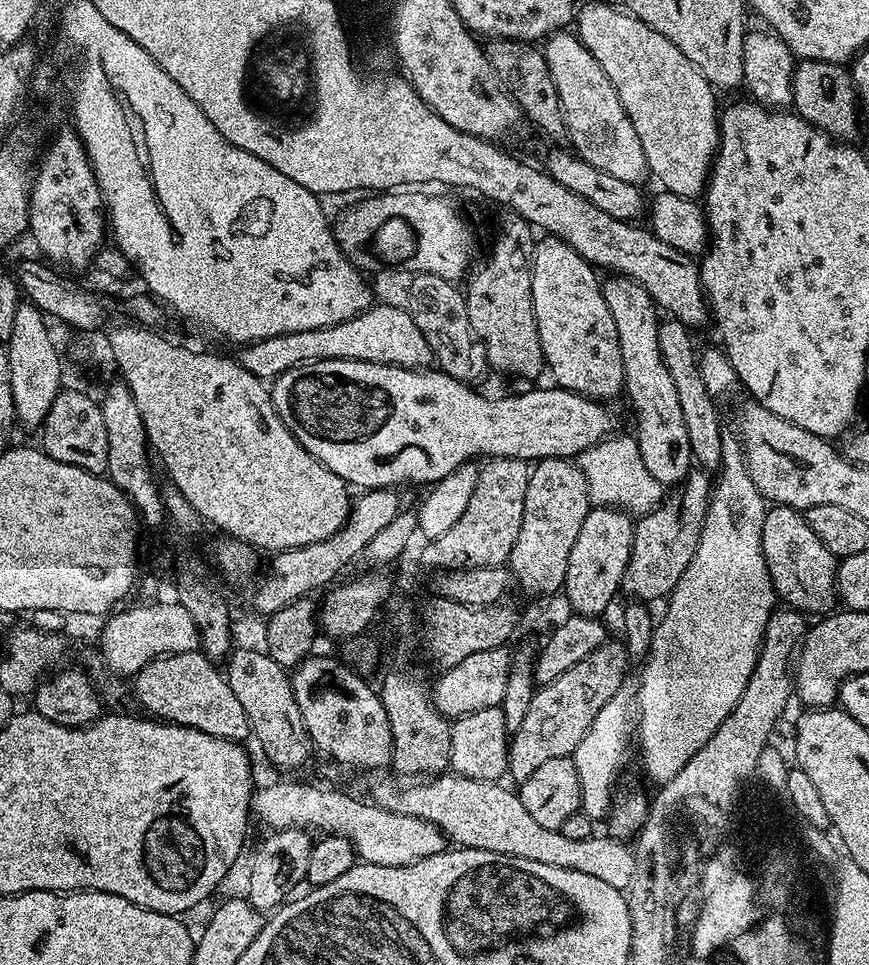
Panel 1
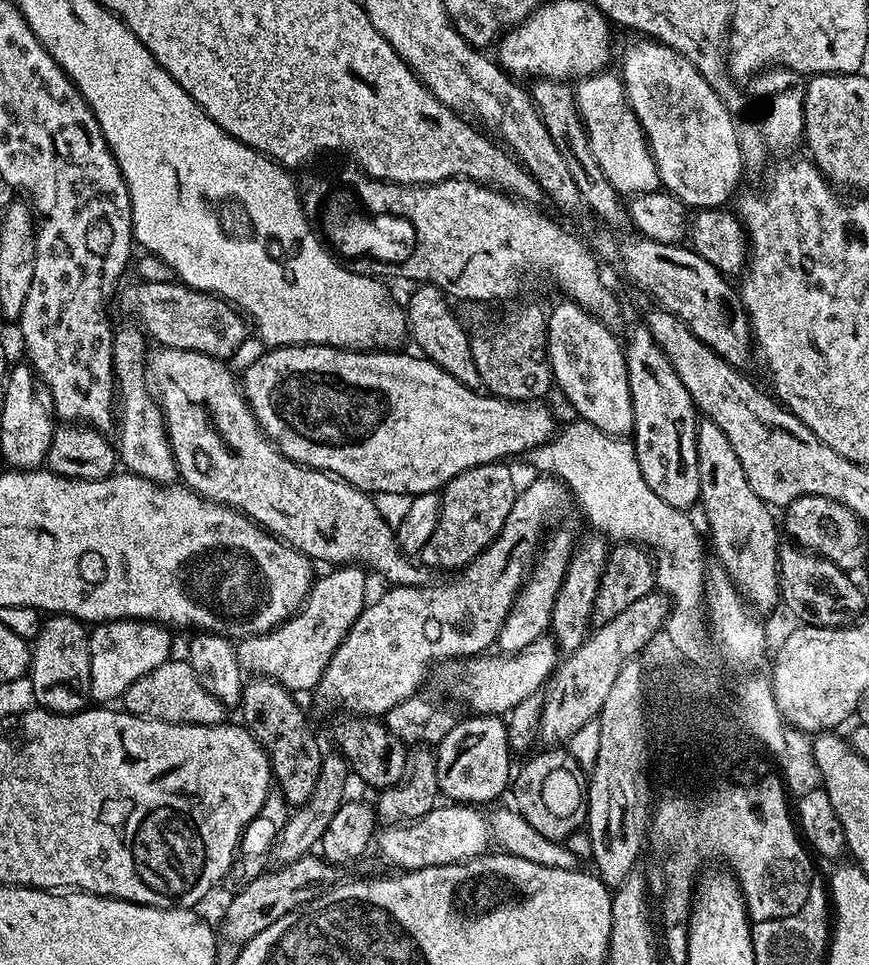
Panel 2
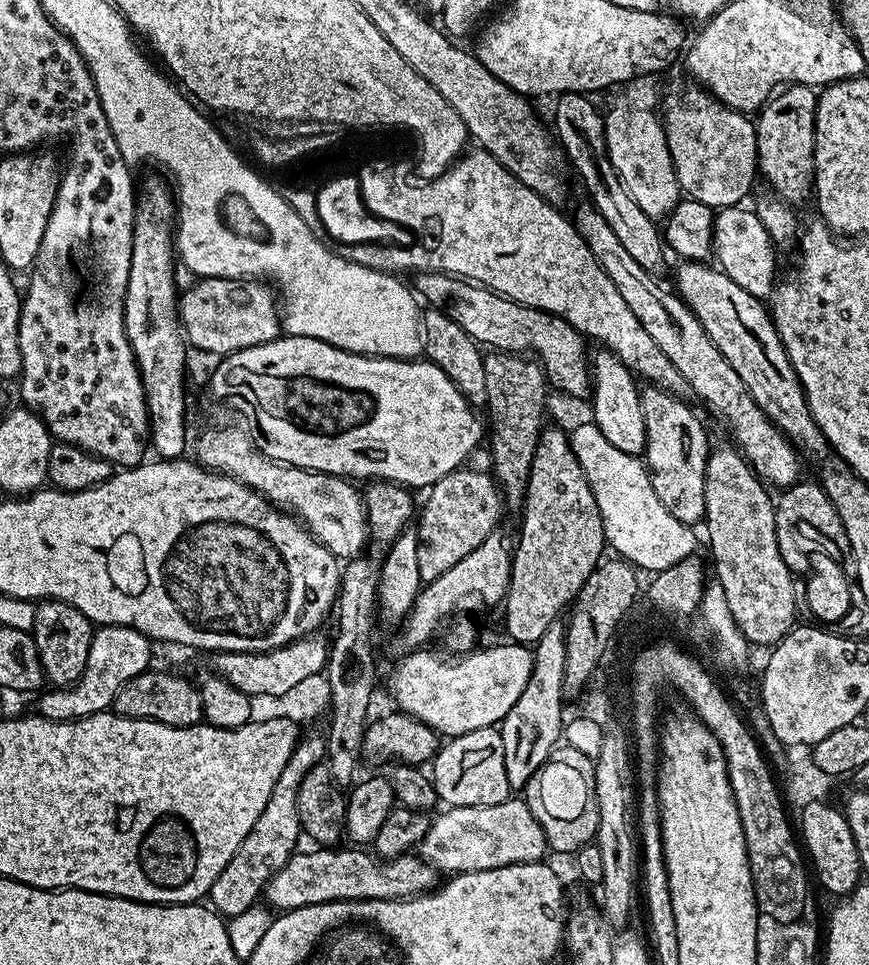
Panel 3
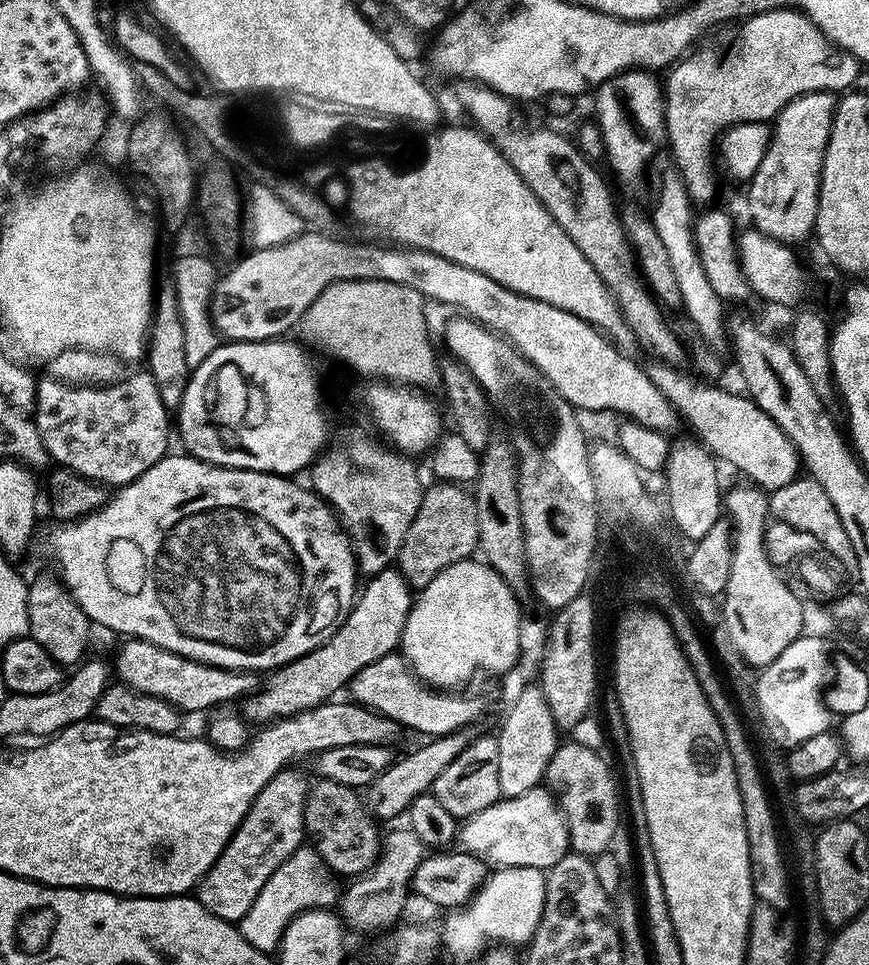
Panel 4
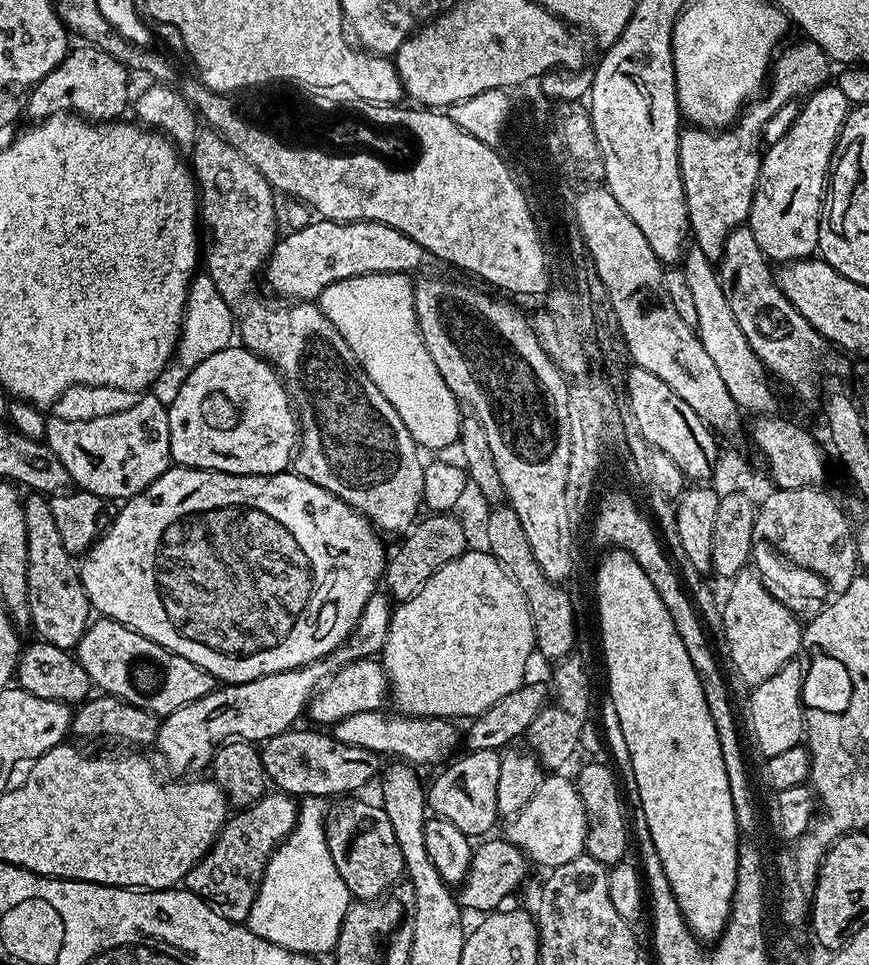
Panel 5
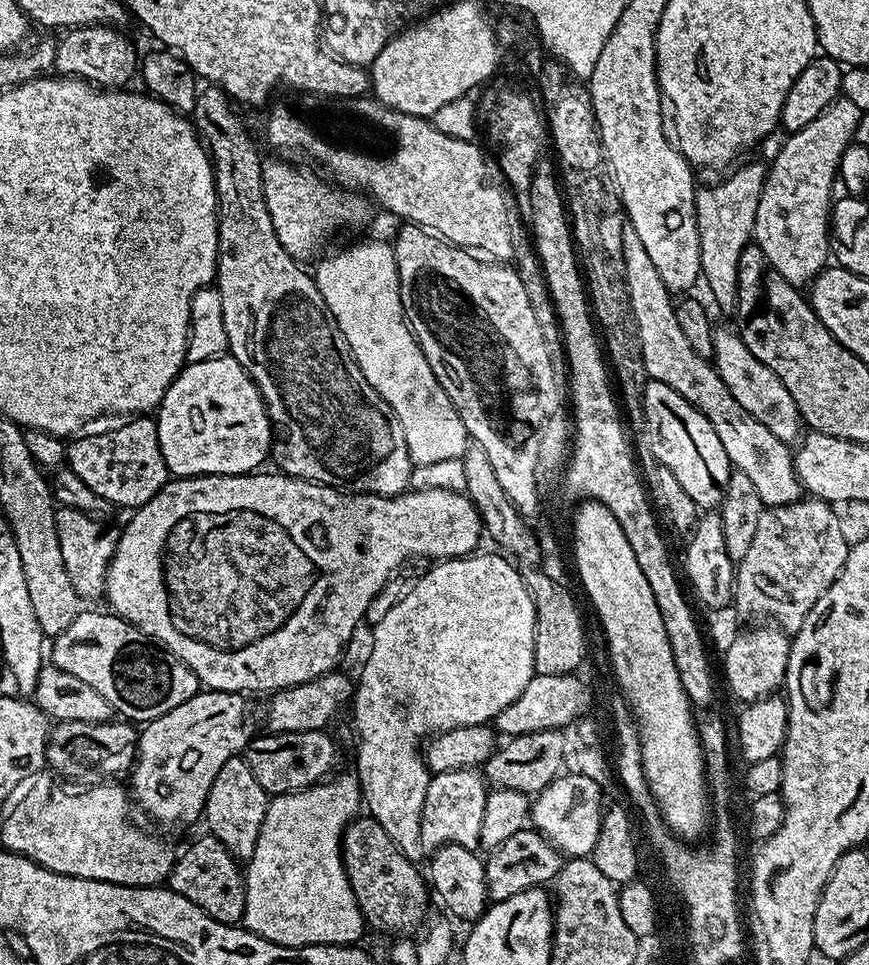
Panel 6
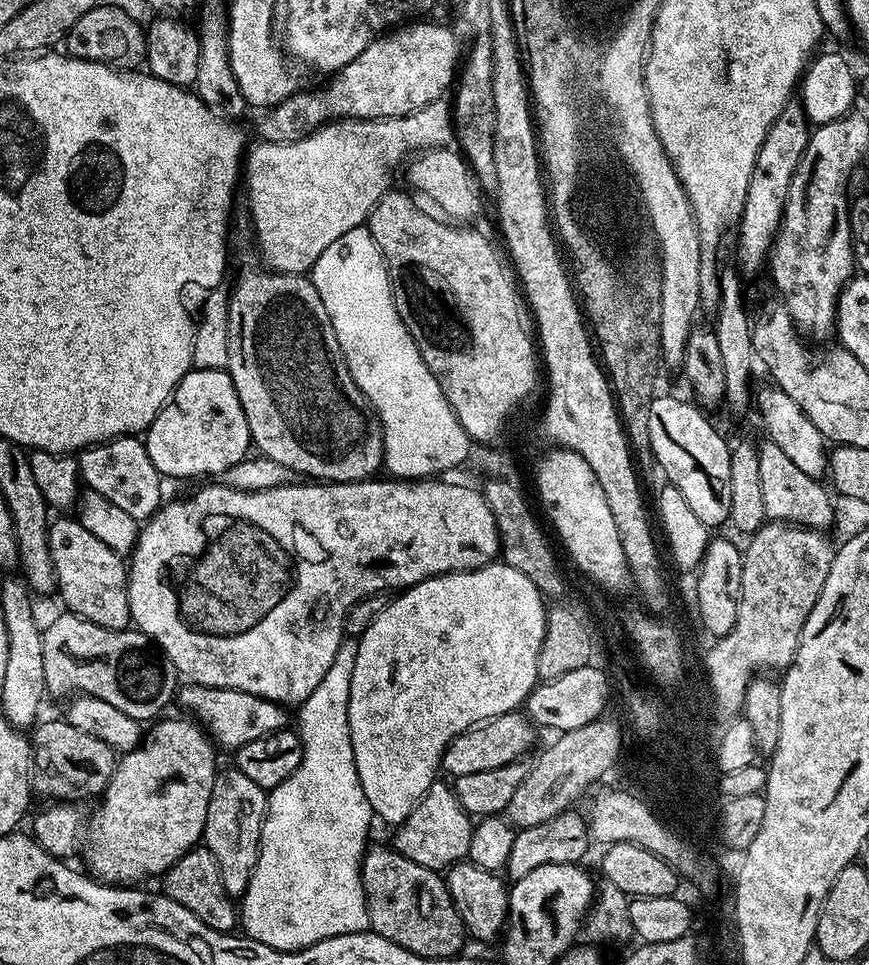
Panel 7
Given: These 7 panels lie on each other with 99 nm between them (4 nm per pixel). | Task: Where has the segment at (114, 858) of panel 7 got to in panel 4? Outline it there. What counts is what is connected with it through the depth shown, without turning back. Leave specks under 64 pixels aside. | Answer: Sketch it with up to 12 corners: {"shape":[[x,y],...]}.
{"shape":[[396,566],[367,583],[322,647],[243,701],[249,721],[331,701],[400,648],[413,589]]}

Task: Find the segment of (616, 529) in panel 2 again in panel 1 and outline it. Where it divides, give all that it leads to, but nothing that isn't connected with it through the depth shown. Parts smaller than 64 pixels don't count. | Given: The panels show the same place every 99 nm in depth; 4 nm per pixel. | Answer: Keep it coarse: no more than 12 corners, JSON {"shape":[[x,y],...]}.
{"shape":[[633,435],[580,453],[589,501],[641,516],[664,486]]}

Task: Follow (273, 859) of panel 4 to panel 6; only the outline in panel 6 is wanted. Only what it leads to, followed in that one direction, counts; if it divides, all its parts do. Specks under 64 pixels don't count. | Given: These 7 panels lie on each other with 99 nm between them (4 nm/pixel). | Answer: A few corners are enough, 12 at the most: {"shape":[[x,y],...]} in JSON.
{"shape":[[211,834],[176,857],[167,887],[239,925],[241,865]]}

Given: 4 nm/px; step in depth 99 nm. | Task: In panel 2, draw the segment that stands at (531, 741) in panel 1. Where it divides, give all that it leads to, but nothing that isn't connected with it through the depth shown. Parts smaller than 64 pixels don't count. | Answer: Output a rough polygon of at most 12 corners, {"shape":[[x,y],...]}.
{"shape":[[653,590],[561,659],[540,740],[567,745],[599,717],[626,661],[665,627]]}

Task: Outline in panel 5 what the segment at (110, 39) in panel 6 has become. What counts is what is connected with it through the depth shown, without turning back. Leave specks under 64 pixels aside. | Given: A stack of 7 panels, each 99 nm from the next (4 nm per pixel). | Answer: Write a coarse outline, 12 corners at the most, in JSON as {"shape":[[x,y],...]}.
{"shape":[[73,47],[31,85],[26,112],[116,122],[128,69]]}

